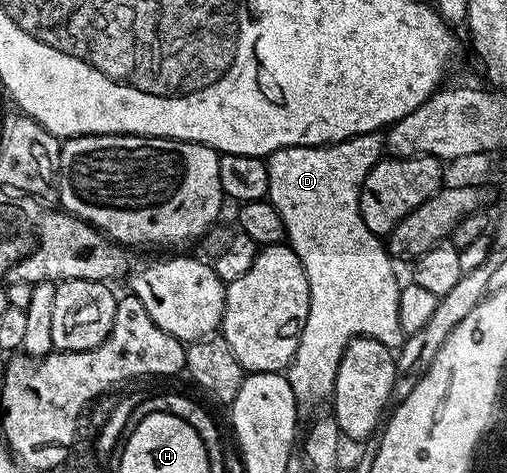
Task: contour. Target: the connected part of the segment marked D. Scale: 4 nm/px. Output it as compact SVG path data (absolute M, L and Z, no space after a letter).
M381 133L361 134L331 146L289 146L269 155L268 176L270 192L268 200L282 217L288 245L300 256L304 272L308 276L310 307L308 320L298 337L298 347L284 373L294 393L294 399L303 407L329 403L334 397L334 384L338 364L344 348L354 338L375 338L385 346L401 347L404 335L400 328L400 281L394 271L396 265L389 249L379 235L373 234L360 216L360 192L362 182L370 169L384 154L384 138Z

